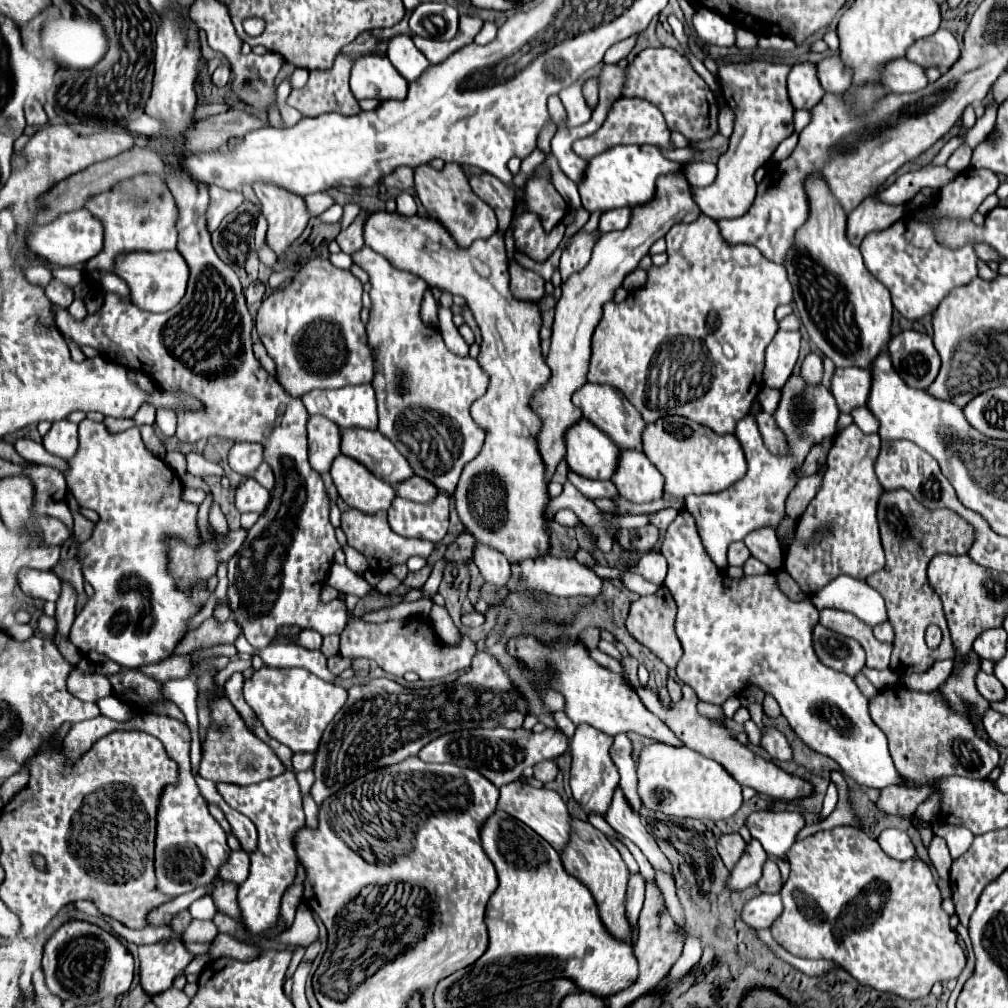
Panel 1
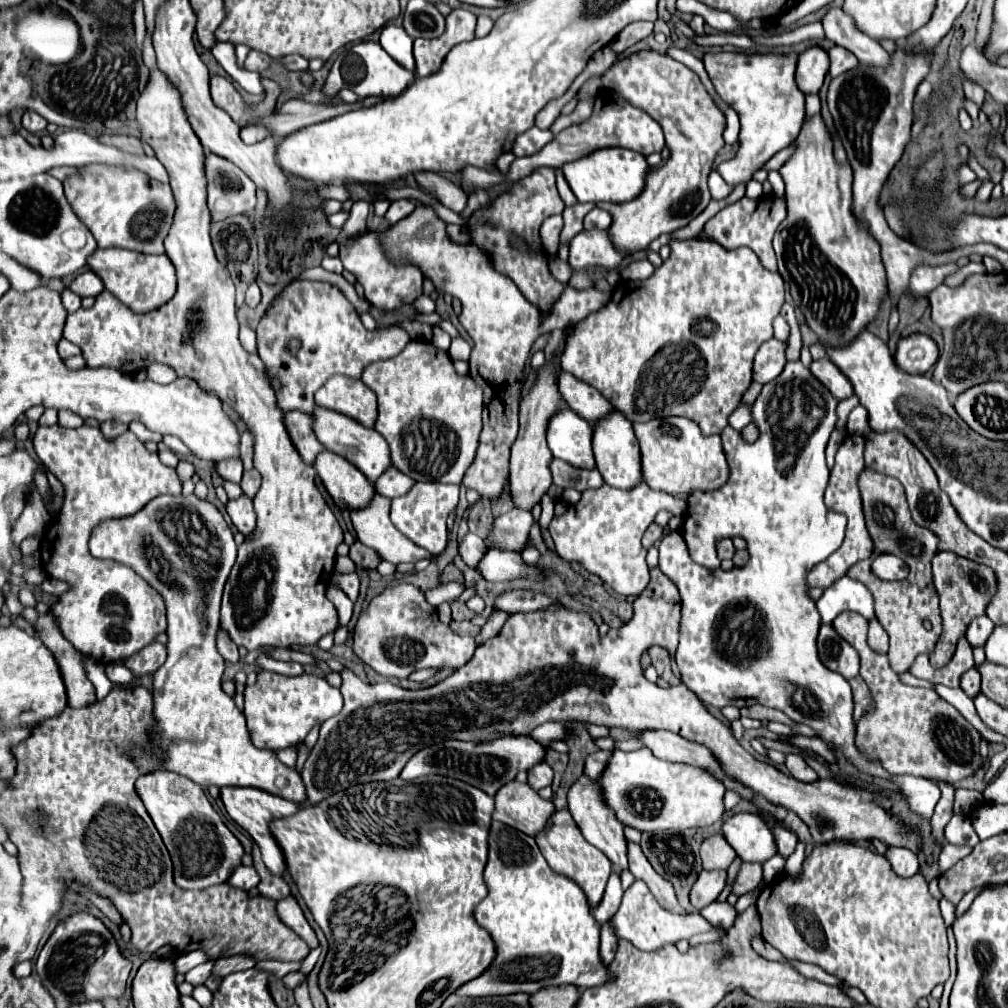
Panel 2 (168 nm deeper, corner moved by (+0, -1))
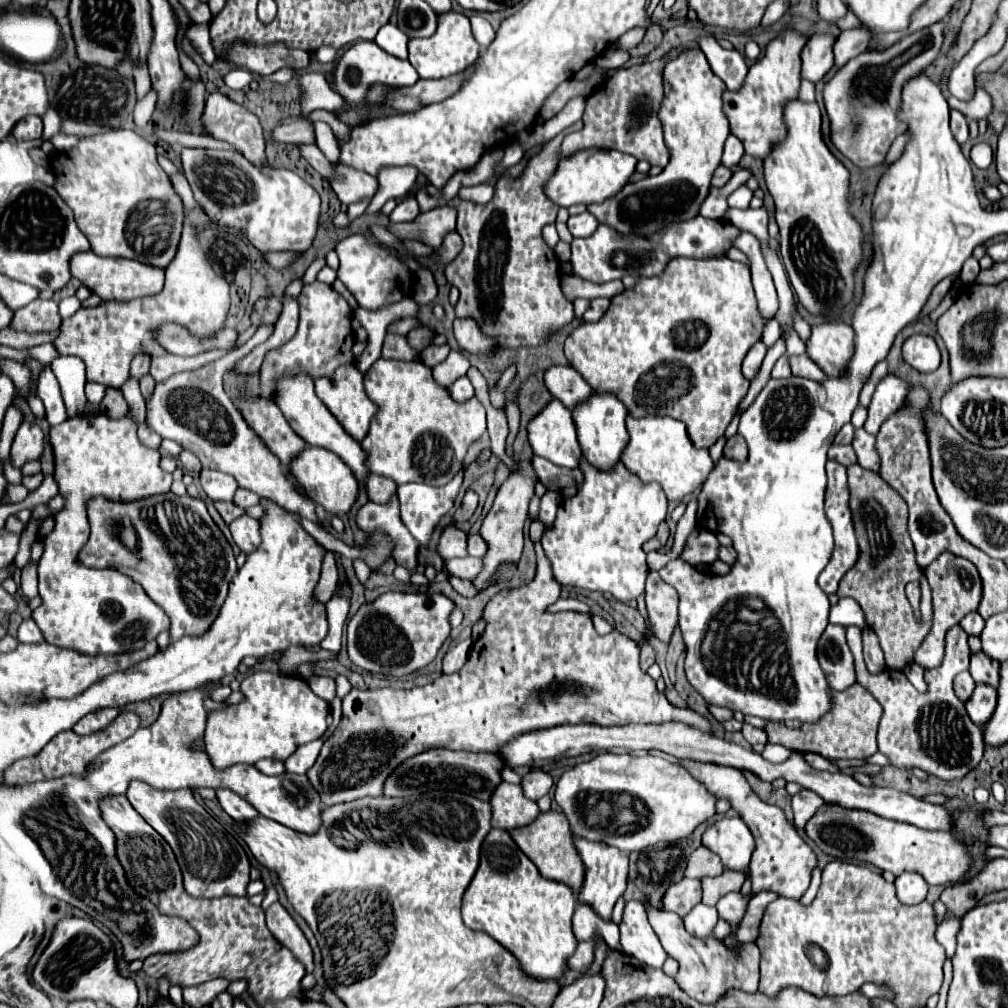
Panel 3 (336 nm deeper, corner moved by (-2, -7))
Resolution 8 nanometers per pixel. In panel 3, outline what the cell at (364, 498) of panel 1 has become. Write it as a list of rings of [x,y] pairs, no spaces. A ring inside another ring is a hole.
[[[307,445],[289,465],[289,473],[295,477],[295,481],[303,487],[307,497],[319,505],[323,505],[331,513],[347,513],[351,505],[357,499],[359,483],[353,475],[353,471],[331,451],[311,447]]]

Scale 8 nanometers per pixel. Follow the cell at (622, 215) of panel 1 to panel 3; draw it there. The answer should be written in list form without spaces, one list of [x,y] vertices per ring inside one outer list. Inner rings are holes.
[[[589,211],[567,219],[567,227],[569,227],[569,231],[571,231],[573,237],[589,237],[589,235],[593,235],[593,231],[597,229],[597,225],[599,225],[597,219]]]

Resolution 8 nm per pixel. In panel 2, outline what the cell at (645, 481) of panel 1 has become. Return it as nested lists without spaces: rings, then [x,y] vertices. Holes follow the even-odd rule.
[[[619,411],[611,413],[609,417],[601,419],[601,423],[597,423],[595,433],[593,433],[593,453],[595,453],[597,469],[603,475],[607,485],[629,491],[631,487],[637,487],[643,481],[639,443],[637,443],[637,437],[633,433],[633,425]]]

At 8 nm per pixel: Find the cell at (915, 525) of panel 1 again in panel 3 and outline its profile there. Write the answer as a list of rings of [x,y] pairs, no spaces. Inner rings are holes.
[[[859,465],[847,467],[847,479],[859,559],[841,579],[837,595],[853,597],[861,605],[867,625],[879,637],[887,667],[901,671],[931,629],[931,589],[915,563],[915,549],[907,533],[907,503],[879,475]],[[909,581],[917,581],[921,587],[921,619],[915,617],[913,607],[905,597],[905,585]]]

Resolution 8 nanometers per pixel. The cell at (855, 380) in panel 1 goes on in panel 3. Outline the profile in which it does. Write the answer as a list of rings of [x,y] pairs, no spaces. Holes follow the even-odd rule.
[[[805,355],[789,357],[789,367],[791,367],[791,373],[795,377],[807,377],[807,379],[813,379],[813,381],[823,381],[825,379],[825,373],[821,369],[817,369],[817,365]]]

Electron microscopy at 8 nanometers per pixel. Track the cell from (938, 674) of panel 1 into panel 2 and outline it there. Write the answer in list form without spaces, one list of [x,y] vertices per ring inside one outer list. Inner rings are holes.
[[[941,551],[933,557],[933,583],[941,599],[941,617],[943,617],[943,633],[935,647],[935,651],[929,655],[931,665],[935,669],[945,667],[957,647],[957,641],[967,633],[967,623],[971,619],[985,615],[987,603],[995,597],[997,591],[997,579],[995,573],[987,565],[979,565],[975,561],[967,561],[951,551]]]

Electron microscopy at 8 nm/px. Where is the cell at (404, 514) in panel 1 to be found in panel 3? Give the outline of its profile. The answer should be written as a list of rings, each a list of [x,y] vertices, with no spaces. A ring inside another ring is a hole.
[[[461,473],[453,477],[443,487],[431,487],[423,483],[405,483],[397,489],[401,503],[401,519],[407,525],[409,533],[421,543],[427,545],[431,535],[445,513],[451,511],[461,485]]]

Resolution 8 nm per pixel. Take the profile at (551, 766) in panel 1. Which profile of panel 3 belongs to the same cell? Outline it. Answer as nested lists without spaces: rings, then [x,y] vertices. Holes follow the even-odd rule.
[[[539,769],[529,771],[529,773],[521,779],[521,789],[523,789],[525,797],[531,799],[531,801],[537,801],[539,797],[547,795],[551,787],[553,787],[553,779],[551,779],[545,771],[539,771]]]

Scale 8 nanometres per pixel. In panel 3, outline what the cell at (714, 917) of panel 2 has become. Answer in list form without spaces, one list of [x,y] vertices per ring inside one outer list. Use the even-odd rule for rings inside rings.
[[[703,903],[695,905],[685,917],[683,917],[683,925],[689,933],[693,933],[695,937],[709,937],[715,923],[719,921],[717,917],[717,909],[715,907],[707,907]]]

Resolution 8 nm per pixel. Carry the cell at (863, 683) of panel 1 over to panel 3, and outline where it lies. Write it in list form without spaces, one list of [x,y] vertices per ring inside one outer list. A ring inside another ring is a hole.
[[[851,685],[845,691],[829,691],[833,693],[833,705],[825,717],[817,723],[803,723],[799,729],[791,729],[779,721],[769,721],[765,725],[765,733],[769,743],[779,743],[797,753],[817,753],[825,759],[855,759],[855,757],[871,757],[877,753],[877,725],[881,719],[881,705],[871,697],[867,689],[861,685]]]

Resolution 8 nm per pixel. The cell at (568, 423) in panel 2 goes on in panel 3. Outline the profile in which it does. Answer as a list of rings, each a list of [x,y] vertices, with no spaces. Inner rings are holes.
[[[551,399],[527,425],[529,445],[535,455],[553,461],[559,467],[577,467],[581,447],[577,443],[571,411],[561,401]]]

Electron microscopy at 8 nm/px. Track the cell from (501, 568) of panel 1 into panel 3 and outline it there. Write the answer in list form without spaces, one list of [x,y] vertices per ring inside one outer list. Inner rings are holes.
[[[447,525],[439,537],[439,545],[435,547],[435,551],[443,557],[443,559],[451,559],[451,557],[465,557],[465,547],[467,547],[467,533],[457,529],[455,525]]]

